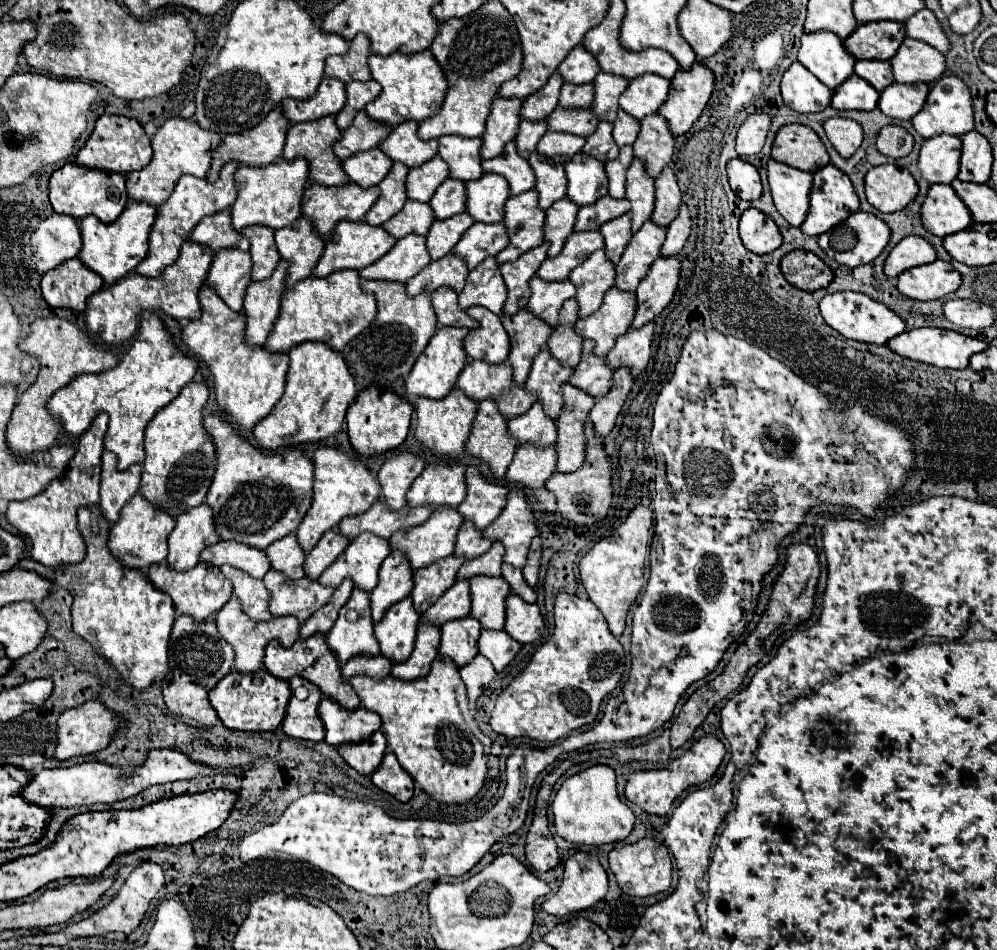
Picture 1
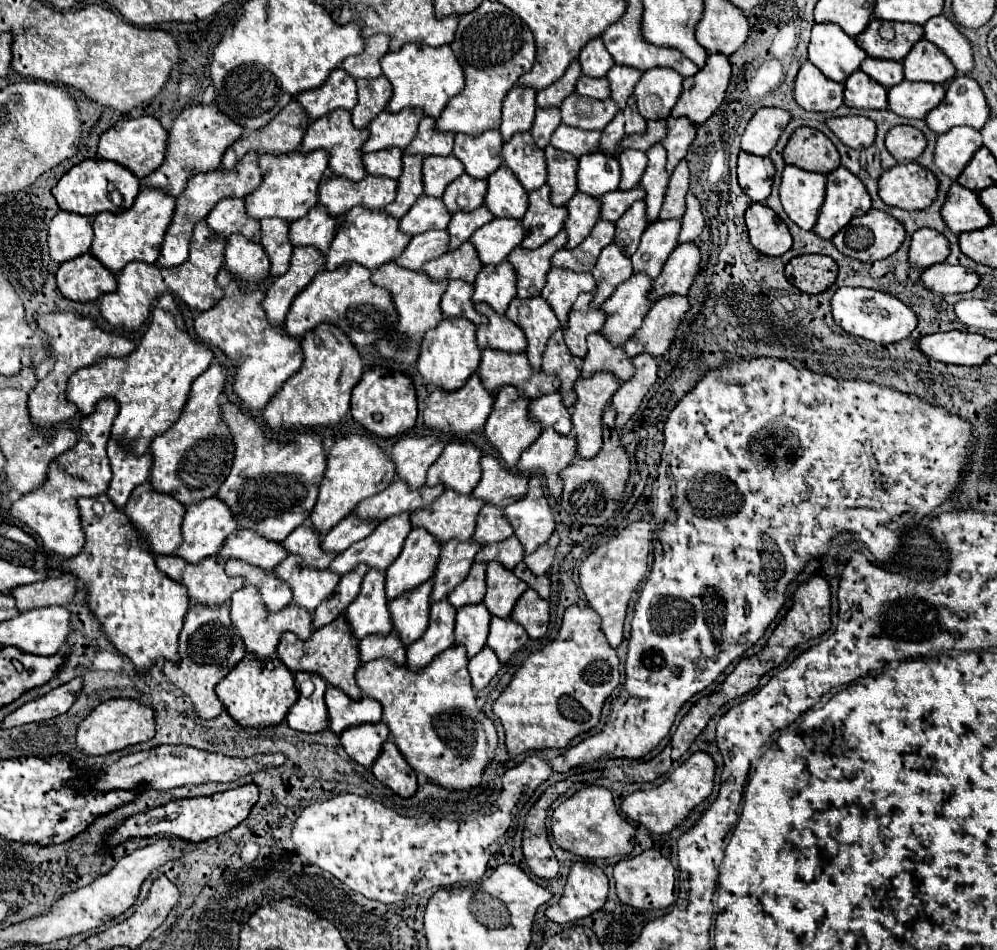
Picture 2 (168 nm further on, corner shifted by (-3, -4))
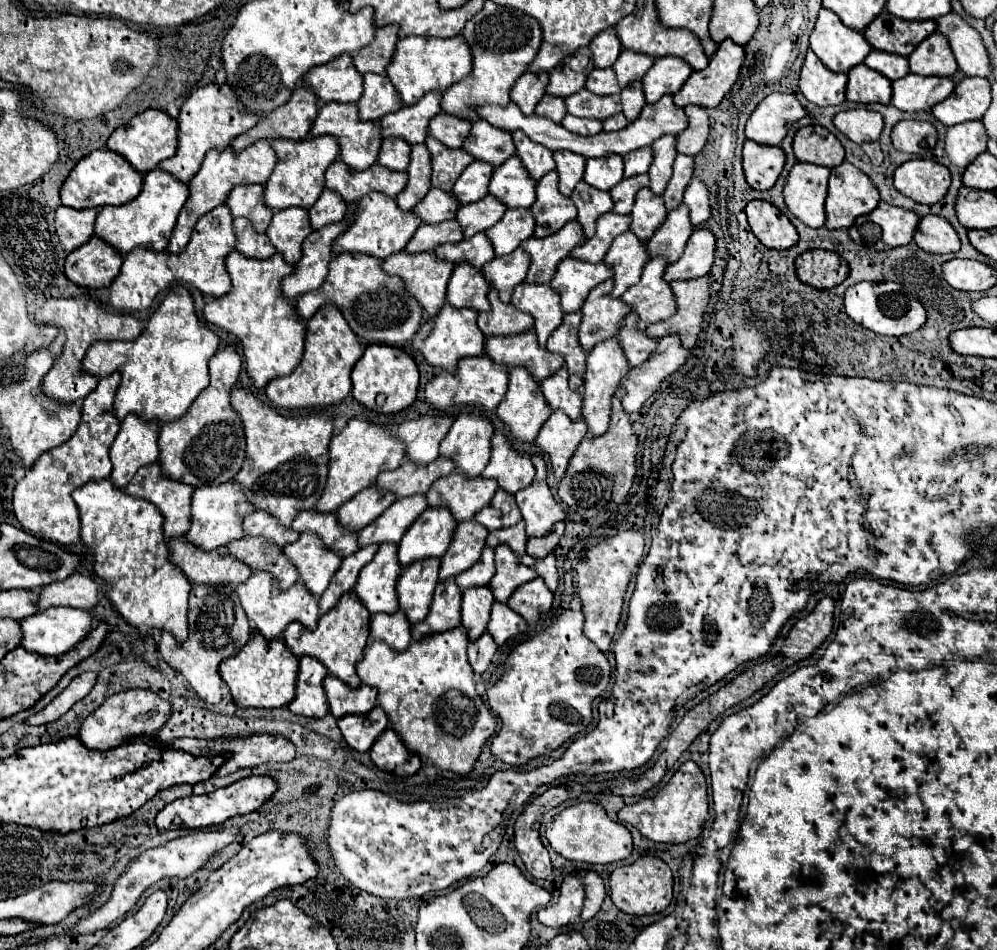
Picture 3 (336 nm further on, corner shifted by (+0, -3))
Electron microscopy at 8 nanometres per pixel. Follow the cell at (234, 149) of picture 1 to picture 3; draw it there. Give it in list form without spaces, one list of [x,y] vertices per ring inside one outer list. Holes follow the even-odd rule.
[[[295,87],[289,103],[277,107],[275,111],[271,111],[271,115],[261,119],[253,129],[239,135],[231,143],[231,147],[235,151],[243,151],[257,139],[277,139],[277,137],[295,139],[295,141],[305,139],[309,137],[315,117],[317,117],[315,95],[311,95],[311,91],[307,91],[305,87]]]

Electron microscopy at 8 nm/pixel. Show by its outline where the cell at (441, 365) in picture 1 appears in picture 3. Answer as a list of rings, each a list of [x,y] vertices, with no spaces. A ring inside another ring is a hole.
[[[445,303],[435,315],[435,319],[425,319],[417,335],[413,337],[413,347],[423,353],[423,357],[429,361],[429,365],[445,369],[445,371],[455,371],[459,359],[463,357],[475,357],[483,353],[483,343],[485,335],[477,327],[477,311],[471,309],[457,309]]]

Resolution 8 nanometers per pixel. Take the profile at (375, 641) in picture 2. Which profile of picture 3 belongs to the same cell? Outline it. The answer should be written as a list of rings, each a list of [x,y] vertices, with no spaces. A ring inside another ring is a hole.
[[[397,611],[395,615],[373,615],[371,637],[385,641],[397,651],[403,651],[411,643],[411,623],[407,623],[407,615],[403,615],[403,611]]]

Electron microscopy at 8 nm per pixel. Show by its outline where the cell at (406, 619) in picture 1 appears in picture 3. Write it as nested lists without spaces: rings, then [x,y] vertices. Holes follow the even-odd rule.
[[[423,559],[423,563],[413,563],[401,573],[397,583],[399,607],[405,611],[411,623],[425,619],[431,607],[433,589],[439,581],[439,559]]]

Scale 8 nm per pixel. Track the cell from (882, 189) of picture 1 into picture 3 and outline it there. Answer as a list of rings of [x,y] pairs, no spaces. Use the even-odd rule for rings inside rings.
[[[911,159],[897,167],[895,187],[917,203],[933,205],[941,201],[951,185],[951,173],[933,159]]]

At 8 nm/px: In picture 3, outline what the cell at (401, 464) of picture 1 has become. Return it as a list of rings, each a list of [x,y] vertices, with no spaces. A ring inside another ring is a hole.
[[[455,415],[419,417],[399,425],[397,437],[407,445],[407,457],[415,463],[431,463],[439,457],[439,443],[453,425]]]

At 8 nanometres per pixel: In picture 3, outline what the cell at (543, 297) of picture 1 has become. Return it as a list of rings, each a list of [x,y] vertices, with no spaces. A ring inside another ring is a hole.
[[[569,257],[557,267],[551,287],[561,295],[563,313],[571,313],[581,309],[591,289],[607,279],[611,279],[611,267],[607,267],[607,263],[601,261],[595,265]]]

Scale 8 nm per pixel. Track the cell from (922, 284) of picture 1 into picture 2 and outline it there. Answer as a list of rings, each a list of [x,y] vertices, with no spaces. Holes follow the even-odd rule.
[[[946,262],[934,264],[926,268],[920,276],[924,288],[938,294],[956,294],[956,292],[970,292],[978,286],[980,276],[964,266],[950,266]]]

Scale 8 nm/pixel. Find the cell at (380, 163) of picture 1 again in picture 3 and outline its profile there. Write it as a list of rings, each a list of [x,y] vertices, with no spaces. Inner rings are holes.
[[[383,139],[377,163],[393,171],[407,171],[409,155],[411,155],[411,145],[403,143],[403,139]]]

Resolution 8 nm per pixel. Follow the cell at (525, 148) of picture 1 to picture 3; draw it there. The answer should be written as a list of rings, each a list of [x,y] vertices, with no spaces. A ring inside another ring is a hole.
[[[545,95],[539,105],[535,107],[535,113],[541,117],[547,117],[555,123],[561,123],[561,119],[567,115],[567,107],[565,107],[565,99],[563,97],[555,97],[555,95]]]

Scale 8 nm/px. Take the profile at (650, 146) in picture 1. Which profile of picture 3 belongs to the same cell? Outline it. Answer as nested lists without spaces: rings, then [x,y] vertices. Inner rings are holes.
[[[685,107],[689,127],[677,135],[677,151],[683,155],[697,155],[709,139],[709,115],[705,107]]]

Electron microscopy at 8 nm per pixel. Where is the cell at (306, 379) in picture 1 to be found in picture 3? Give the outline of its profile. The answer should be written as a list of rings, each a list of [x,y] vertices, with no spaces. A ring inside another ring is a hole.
[[[323,305],[307,321],[305,355],[291,375],[271,379],[265,391],[275,407],[281,409],[321,409],[327,405],[341,403],[351,391],[351,371],[361,359],[363,349],[357,335],[349,329],[347,319],[335,305]]]

